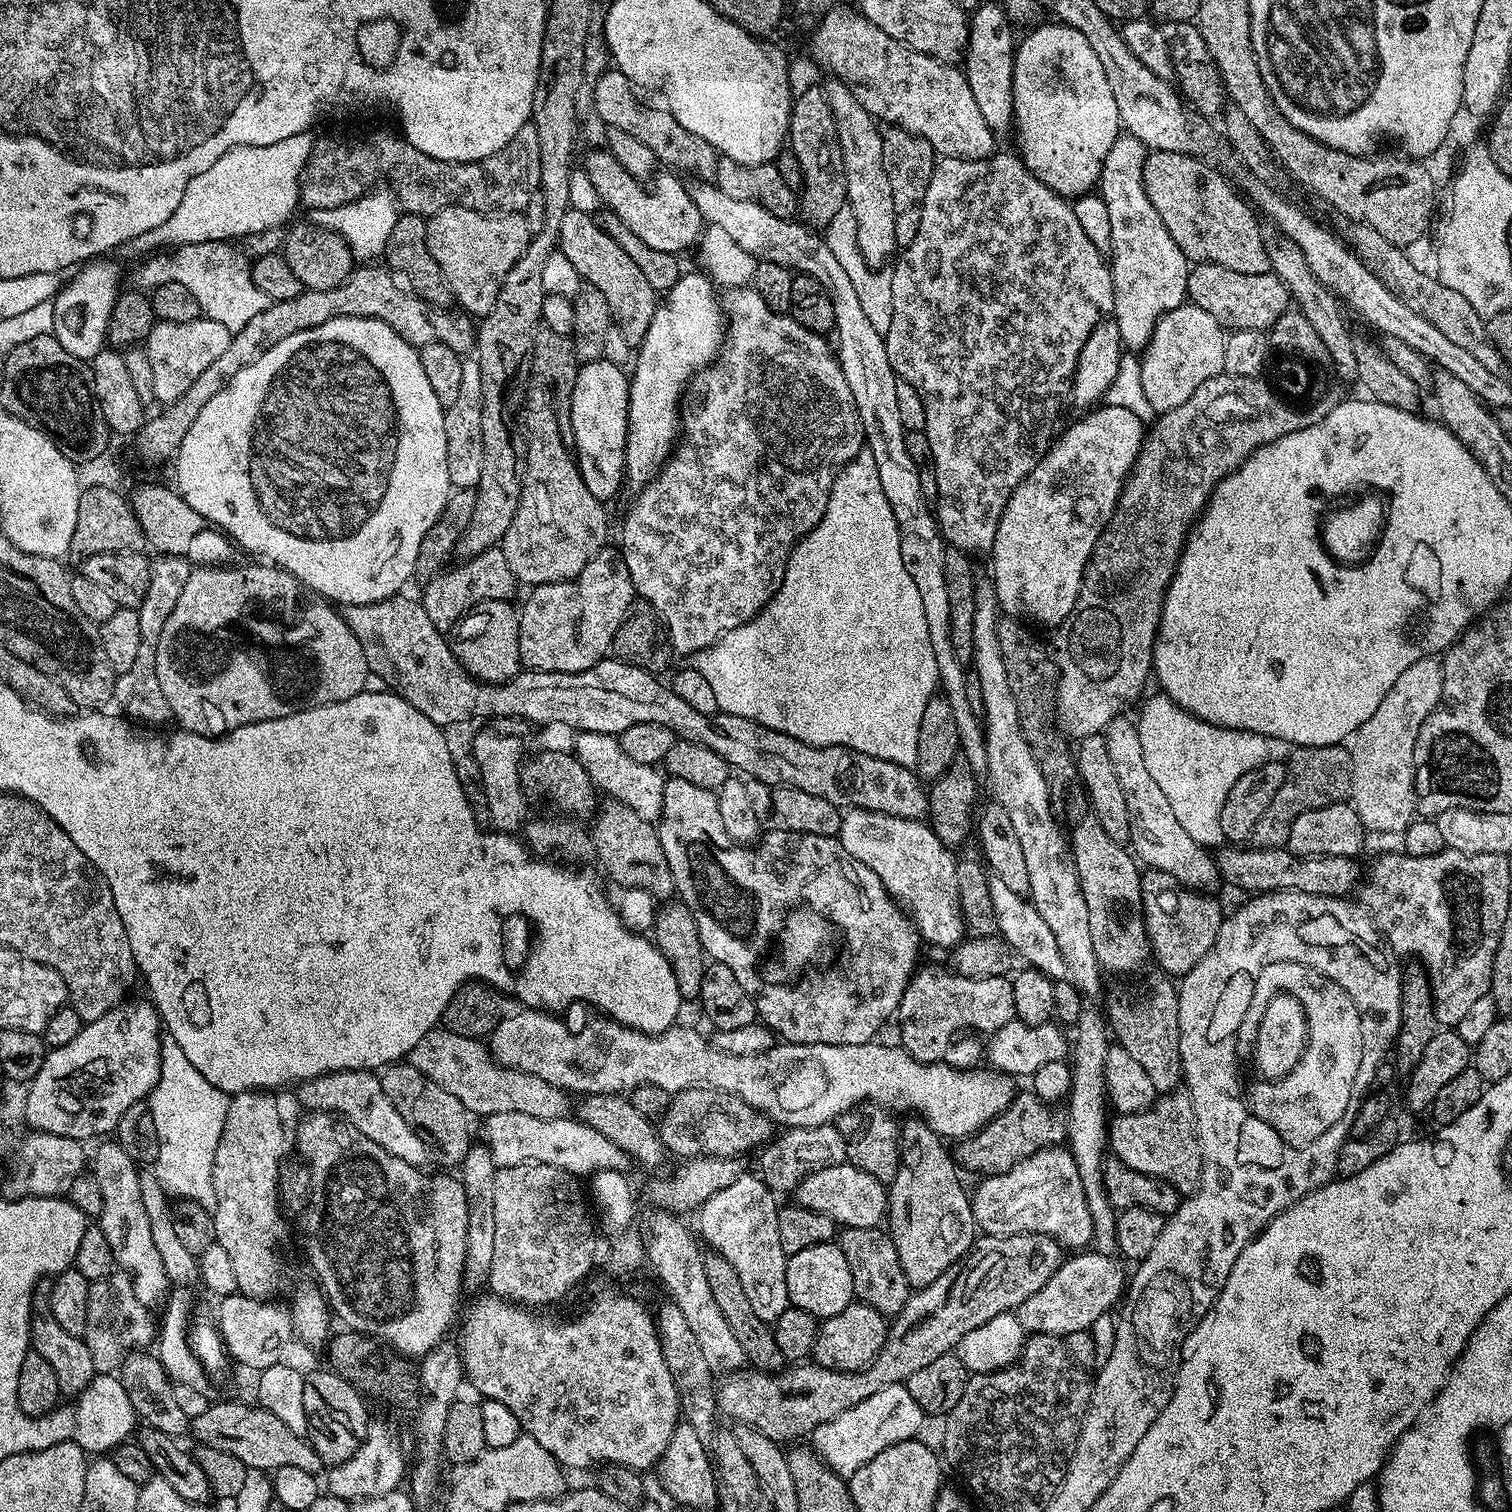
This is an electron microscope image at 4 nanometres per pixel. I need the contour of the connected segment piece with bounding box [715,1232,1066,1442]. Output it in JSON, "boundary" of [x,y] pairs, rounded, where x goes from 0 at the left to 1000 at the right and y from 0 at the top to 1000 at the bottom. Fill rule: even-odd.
{"boundary":[[[673,816],[673,817],[649,817],[643,823],[643,827],[635,834],[628,837],[626,843],[623,843],[615,851],[604,854],[601,858],[599,864],[589,874],[587,884],[585,886],[583,893],[575,901],[567,907],[555,907],[545,905],[539,901],[533,901],[521,904],[515,907],[504,907],[502,906],[485,906],[476,913],[473,919],[474,931],[479,934],[489,943],[501,944],[507,951],[514,954],[526,952],[528,950],[536,950],[537,946],[544,940],[548,940],[563,929],[571,927],[581,919],[587,916],[599,915],[604,909],[604,906],[610,906],[618,898],[629,895],[636,884],[642,880],[649,877],[663,868],[669,868],[674,865],[679,858],[683,857],[701,839],[705,833],[705,828],[696,818],[692,816]]]}

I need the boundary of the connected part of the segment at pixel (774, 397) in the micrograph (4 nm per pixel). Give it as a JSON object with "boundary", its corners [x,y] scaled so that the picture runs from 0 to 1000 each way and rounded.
{"boundary":[[[489,189],[481,191],[478,196],[478,203],[480,210],[480,229],[465,246],[462,247],[462,248],[458,251],[456,255],[456,259],[451,265],[451,290],[446,294],[444,301],[442,302],[441,306],[437,309],[437,312],[435,312],[434,315],[433,315],[427,322],[423,323],[421,328],[423,329],[419,332],[418,337],[416,337],[415,342],[413,344],[413,350],[411,351],[410,358],[409,358],[409,362],[413,366],[414,377],[417,377],[418,386],[421,388],[421,395],[427,397],[428,399],[434,404],[435,407],[437,408],[439,413],[440,418],[442,419],[442,425],[444,427],[444,431],[447,433],[450,433],[450,431],[456,431],[456,433],[464,431],[465,429],[468,429],[472,426],[476,421],[479,421],[483,417],[485,417],[493,411],[496,411],[509,399],[511,394],[513,394],[513,392],[517,388],[517,382],[520,380],[520,374],[521,374],[521,370],[524,366],[524,362],[526,361],[533,353],[536,351],[538,351],[538,348],[541,348],[541,345],[546,337],[546,332],[549,329],[549,324],[552,321],[553,314],[570,298],[573,294],[571,282],[569,280],[568,272],[565,266],[565,261],[562,259],[562,255],[560,255],[560,249],[556,244],[554,233],[552,232],[550,228],[549,229],[545,226],[547,224],[546,224],[543,220],[533,218],[533,216],[530,216],[527,212],[524,211],[523,209],[518,206],[509,205],[509,202],[507,202],[507,200],[504,200],[504,197],[500,194],[500,191],[497,189]]]}

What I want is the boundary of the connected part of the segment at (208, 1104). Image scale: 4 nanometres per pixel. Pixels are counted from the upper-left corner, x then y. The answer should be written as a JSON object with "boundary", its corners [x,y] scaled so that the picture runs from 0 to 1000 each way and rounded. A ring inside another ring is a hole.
{"boundary":[[[108,684],[106,687],[106,712],[97,726],[99,731],[99,737],[102,737],[102,745],[104,747],[104,766],[102,774],[104,782],[108,785],[112,792],[132,796],[138,800],[143,798],[142,790],[142,763],[144,761],[144,755],[147,753],[147,745],[149,745],[149,734],[151,733],[151,723],[139,718],[126,702],[123,700],[120,692],[115,689],[115,687]]]}

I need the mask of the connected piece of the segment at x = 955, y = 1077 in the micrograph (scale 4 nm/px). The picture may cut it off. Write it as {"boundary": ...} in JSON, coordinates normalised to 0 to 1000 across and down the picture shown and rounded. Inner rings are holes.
{"boundary":[[[347,667],[334,671],[331,678],[322,686],[321,692],[326,701],[331,706],[340,706],[342,709],[353,710],[358,716],[364,716],[368,720],[372,720],[376,724],[410,724],[419,720],[426,720],[431,717],[438,722],[446,724],[454,720],[474,720],[482,722],[499,734],[507,738],[511,744],[522,746],[535,746],[552,742],[554,739],[572,729],[581,730],[591,736],[605,736],[611,741],[622,753],[632,751],[640,753],[654,743],[657,739],[669,731],[670,712],[663,709],[653,708],[638,708],[629,706],[628,704],[610,704],[604,700],[597,692],[587,693],[583,689],[565,690],[565,692],[552,692],[551,690],[522,690],[514,689],[504,697],[483,698],[478,696],[463,683],[458,680],[445,679],[440,683],[423,683],[409,677],[407,675],[394,673],[392,677],[387,679],[384,683],[378,683],[370,675],[370,671],[356,667]]]}

